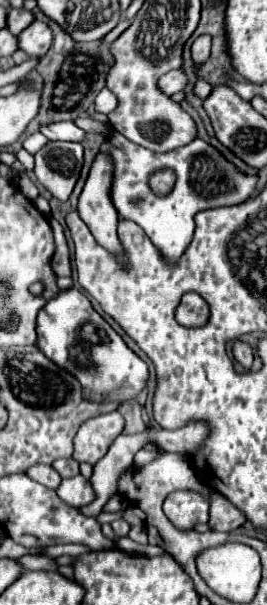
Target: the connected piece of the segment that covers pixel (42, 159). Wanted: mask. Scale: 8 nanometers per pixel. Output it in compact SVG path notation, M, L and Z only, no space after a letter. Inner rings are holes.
M48 142L34 154L34 174L60 202L66 202L74 190L84 164L82 152L82 144L78 142Z

